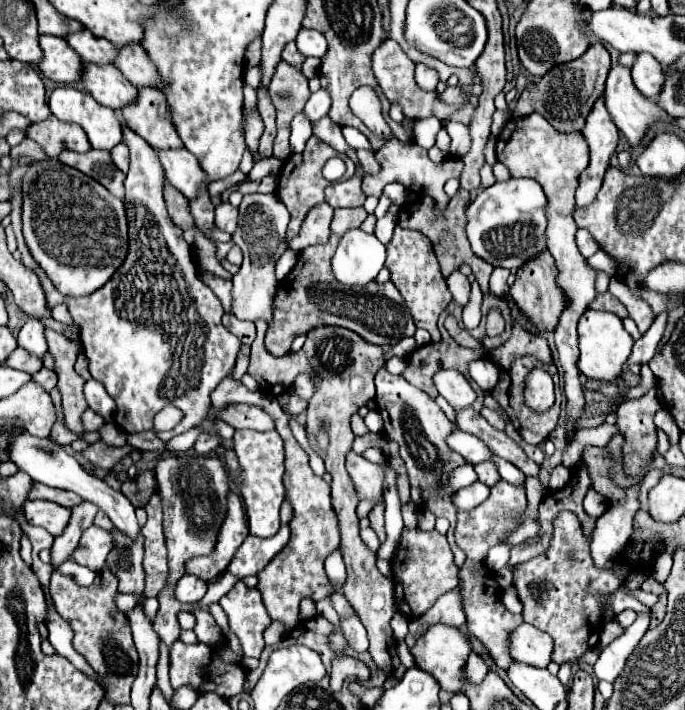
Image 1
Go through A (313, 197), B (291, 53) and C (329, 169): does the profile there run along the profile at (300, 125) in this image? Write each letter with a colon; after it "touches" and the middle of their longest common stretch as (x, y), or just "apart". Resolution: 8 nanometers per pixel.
A: touches (305, 146)
B: apart
C: apart

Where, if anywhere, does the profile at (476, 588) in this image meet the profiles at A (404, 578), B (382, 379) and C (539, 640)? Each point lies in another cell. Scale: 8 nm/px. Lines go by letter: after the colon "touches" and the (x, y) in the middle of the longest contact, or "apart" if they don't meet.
A: touches (456, 577)
B: touches (457, 543)
C: touches (507, 640)

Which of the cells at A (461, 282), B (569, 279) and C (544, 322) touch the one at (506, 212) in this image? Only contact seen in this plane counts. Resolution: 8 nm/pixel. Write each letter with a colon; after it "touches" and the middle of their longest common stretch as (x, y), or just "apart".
A: apart
B: touches (544, 208)
C: touches (528, 260)

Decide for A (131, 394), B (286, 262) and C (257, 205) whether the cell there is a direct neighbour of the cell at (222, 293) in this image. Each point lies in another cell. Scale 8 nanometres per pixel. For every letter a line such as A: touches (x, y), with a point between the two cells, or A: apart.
A: touches (212, 290)
B: apart
C: touches (231, 295)

